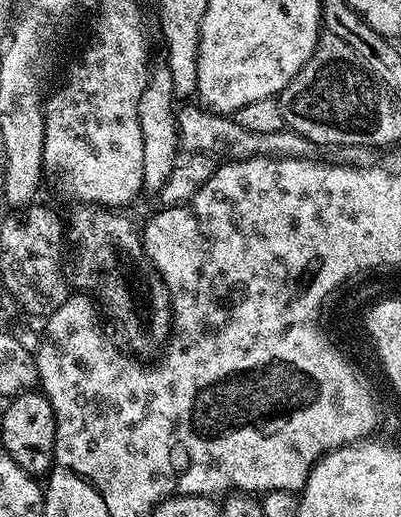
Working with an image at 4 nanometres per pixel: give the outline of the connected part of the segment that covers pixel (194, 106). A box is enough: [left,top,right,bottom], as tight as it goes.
[177,103,310,159]

